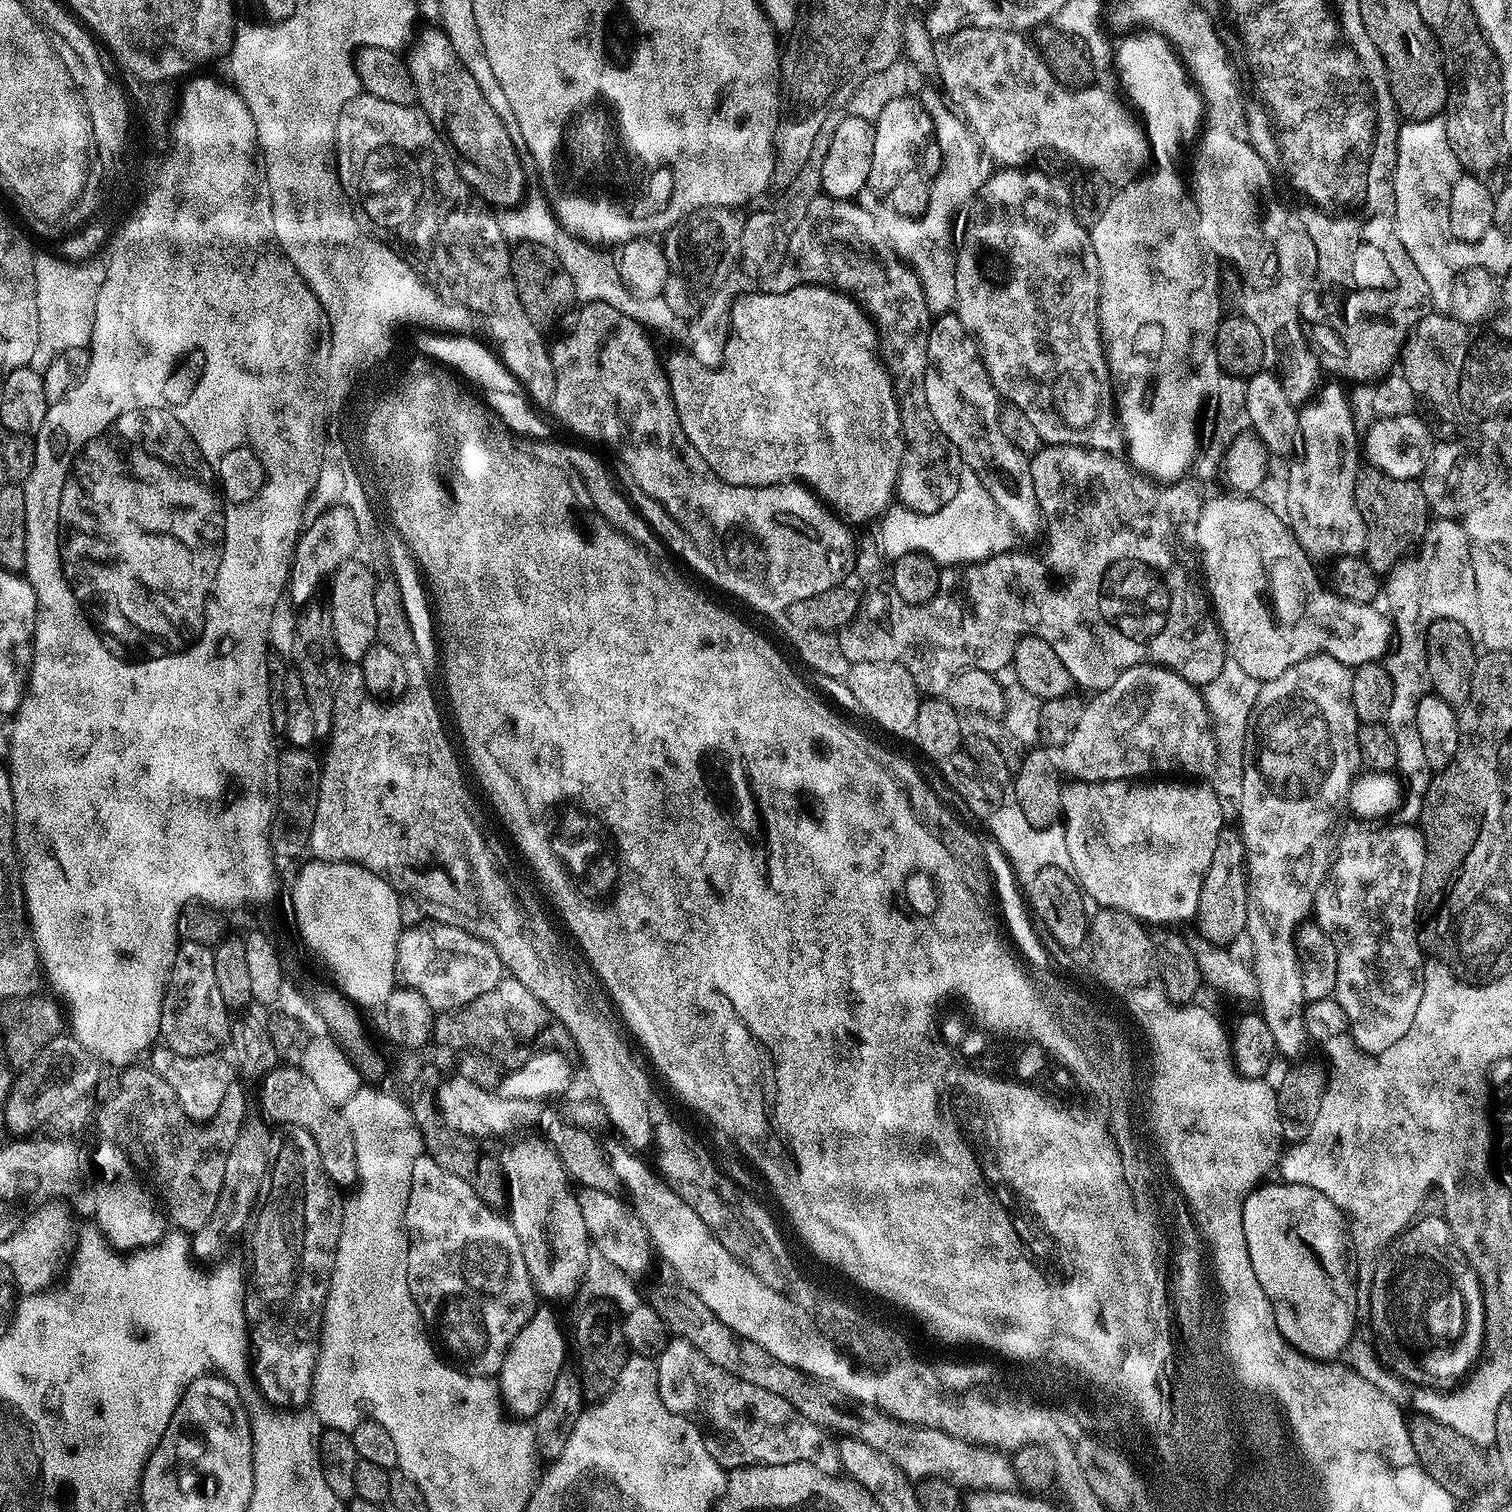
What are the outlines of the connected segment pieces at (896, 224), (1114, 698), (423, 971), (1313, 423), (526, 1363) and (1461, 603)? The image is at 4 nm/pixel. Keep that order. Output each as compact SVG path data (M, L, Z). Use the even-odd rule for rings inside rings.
M924 88L918 92L920 105L930 114L936 131L936 141L940 147L940 169L928 189L928 203L925 204L923 212L915 218L905 218L903 215L896 214L893 215L893 220L885 219L882 224L897 256L919 278L922 294L926 294L926 306L934 314L951 313L956 306L954 232L952 236L952 223L956 220L956 211L960 207L961 211L972 203L976 197L976 191L984 185L990 175L989 161L987 159L984 161L980 157L982 148L977 137L959 115L956 117L944 105L945 97L941 96L938 96L932 88Z
M1139 664L1130 670L1126 670L1117 678L1108 688L1104 688L1091 697L1092 701L1085 703L1080 709L1078 726L1066 738L1066 742L1059 745L1058 764L1065 773L1069 772L1072 780L1089 780L1090 782L1102 782L1103 780L1131 780L1137 778L1148 778L1153 774L1180 774L1176 772L1185 772L1188 778L1208 778L1213 772L1216 762L1215 739L1212 737L1212 724L1209 720L1207 706L1204 704L1204 698L1201 689L1195 684L1186 682L1170 668L1158 664Z
M421 922L405 927L396 942L396 976L399 983L406 988L413 988L426 1002L430 1002L433 1013L450 1012L465 1008L474 998L486 994L486 990L494 990L505 975L504 963L500 956L482 938L470 934L455 922L448 924L427 924Z
M1326 384L1315 399L1299 411L1302 442L1297 464L1289 470L1284 484L1286 523L1302 550L1316 562L1359 556L1366 546L1366 522L1362 522L1354 498L1356 476L1362 467L1362 440L1358 432L1356 436L1347 394L1336 384Z
M537 1307L536 1313L518 1330L514 1342L504 1355L504 1361L498 1373L498 1396L503 1407L513 1412L516 1418L532 1418L543 1406L551 1392L554 1380L563 1367L564 1336L560 1333L560 1324L546 1308Z
M1452 518L1435 519L1429 523L1422 538L1423 558L1407 557L1396 563L1399 568L1404 568L1404 576L1408 576L1408 580L1416 580L1416 592L1424 592L1424 596L1430 596L1432 623L1458 622L1469 635L1478 636L1482 632L1482 626L1477 608L1477 591L1474 587L1470 538L1469 535L1467 538L1459 524L1459 521Z

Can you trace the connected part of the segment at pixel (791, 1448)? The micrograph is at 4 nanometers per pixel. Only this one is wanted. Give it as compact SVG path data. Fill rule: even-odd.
M679 1338L669 1339L659 1349L656 1361L656 1385L662 1402L674 1414L685 1416L700 1429L706 1450L722 1466L743 1466L745 1464L785 1464L786 1462L810 1462L818 1466L818 1470L836 1474L841 1471L840 1450L835 1439L825 1429L820 1428L810 1418L798 1414L786 1398L778 1398L778 1394L770 1394L770 1390L762 1390L762 1386L750 1386L750 1382L742 1382L734 1374L714 1366L706 1354L702 1354L690 1342Z

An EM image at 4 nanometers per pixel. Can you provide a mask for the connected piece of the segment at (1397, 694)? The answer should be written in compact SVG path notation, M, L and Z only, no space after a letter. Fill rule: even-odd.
M1392 648L1386 657L1386 667L1394 686L1394 698L1390 702L1386 727L1390 730L1394 746L1398 750L1396 768L1406 784L1408 779L1409 786L1420 792L1427 786L1430 775L1426 754L1422 751L1422 738L1416 725L1418 702L1426 695L1426 692L1420 689L1420 648L1400 648L1400 652Z

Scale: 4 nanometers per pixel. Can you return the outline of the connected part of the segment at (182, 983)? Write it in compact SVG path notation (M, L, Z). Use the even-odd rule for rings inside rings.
M183 941L168 970L168 985L163 988L160 1035L163 1047L182 1056L210 1056L219 1053L230 1039L230 1010L218 994L214 982L214 954L198 942Z

